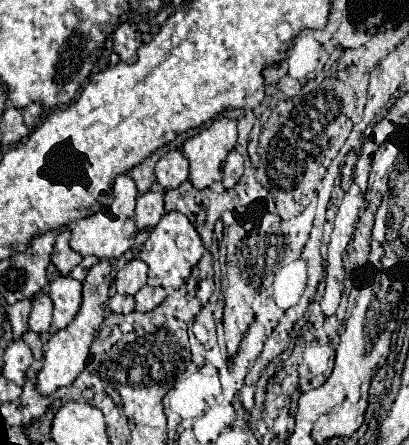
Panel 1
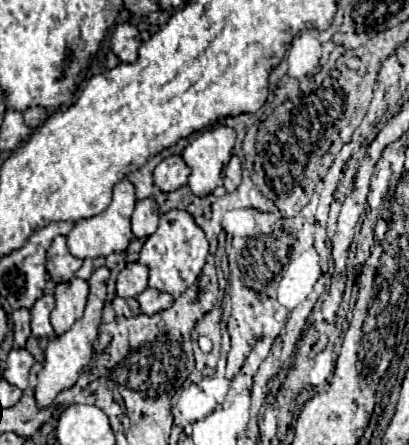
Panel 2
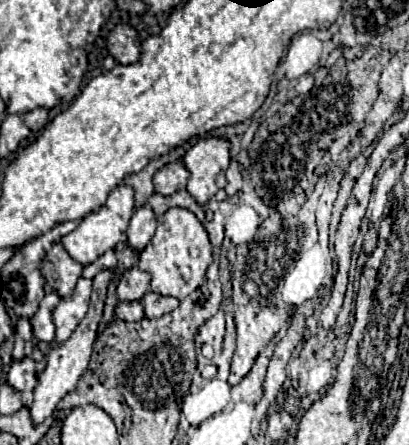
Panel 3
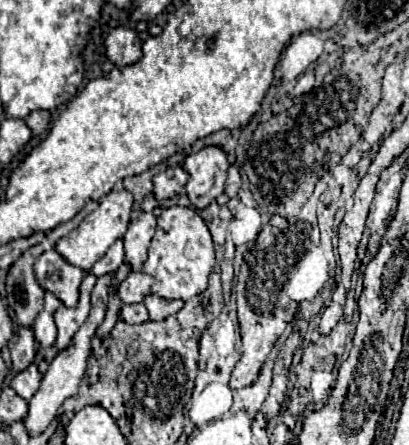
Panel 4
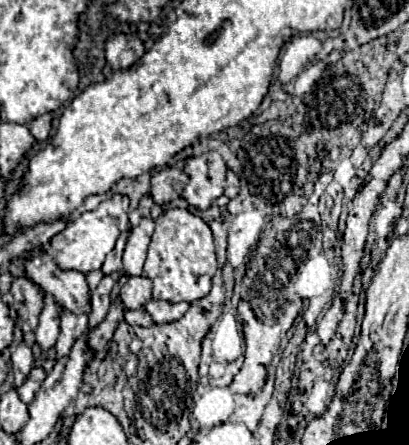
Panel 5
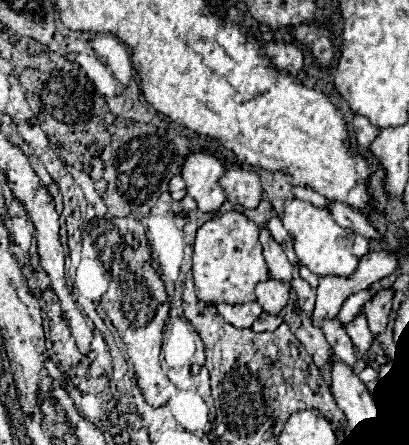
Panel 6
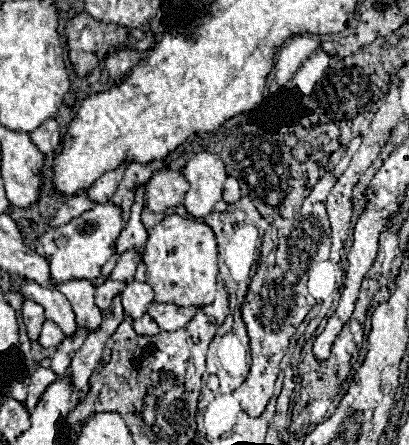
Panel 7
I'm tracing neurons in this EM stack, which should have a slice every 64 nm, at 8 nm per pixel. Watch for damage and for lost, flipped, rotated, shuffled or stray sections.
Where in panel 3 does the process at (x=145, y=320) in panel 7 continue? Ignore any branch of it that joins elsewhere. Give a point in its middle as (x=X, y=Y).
(x=129, y=311)

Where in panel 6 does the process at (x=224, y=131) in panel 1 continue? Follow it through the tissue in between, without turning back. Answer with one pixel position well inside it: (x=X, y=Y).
(x=202, y=173)

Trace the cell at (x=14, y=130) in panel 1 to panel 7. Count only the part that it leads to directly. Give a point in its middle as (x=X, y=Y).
(x=21, y=159)

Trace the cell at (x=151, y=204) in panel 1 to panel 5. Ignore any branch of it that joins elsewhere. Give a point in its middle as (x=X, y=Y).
(x=135, y=255)

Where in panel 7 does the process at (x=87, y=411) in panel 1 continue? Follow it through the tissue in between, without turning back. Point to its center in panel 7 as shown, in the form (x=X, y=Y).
(x=104, y=442)

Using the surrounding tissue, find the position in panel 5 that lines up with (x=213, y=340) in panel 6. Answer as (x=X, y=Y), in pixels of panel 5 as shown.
(x=195, y=340)

